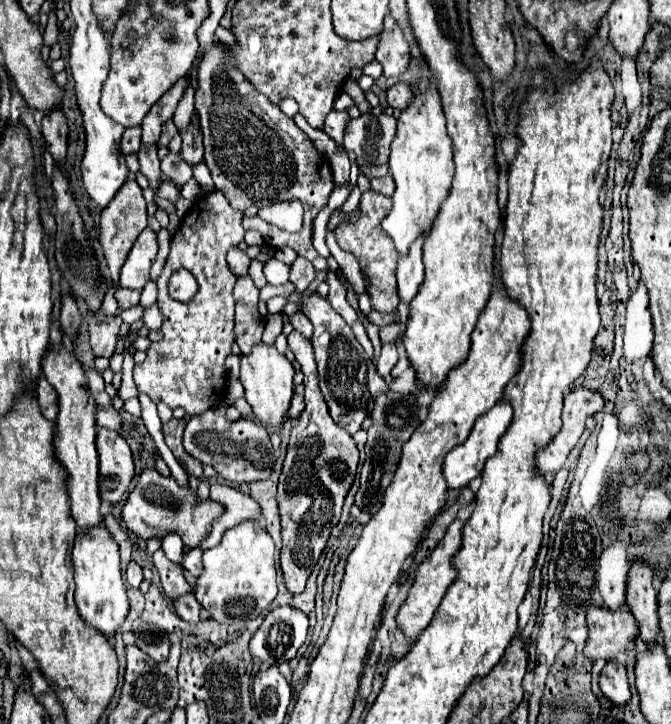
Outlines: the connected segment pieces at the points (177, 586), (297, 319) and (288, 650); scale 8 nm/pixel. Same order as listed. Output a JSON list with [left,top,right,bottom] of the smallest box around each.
[[152,550,192,600],[290,310,312,338],[250,606,308,664]]

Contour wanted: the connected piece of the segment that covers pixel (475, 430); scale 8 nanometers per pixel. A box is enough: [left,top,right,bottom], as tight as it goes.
[444,400,514,488]

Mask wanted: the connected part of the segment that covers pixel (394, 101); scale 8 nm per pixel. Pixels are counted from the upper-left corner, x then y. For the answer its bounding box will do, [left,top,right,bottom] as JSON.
[388,82,412,110]

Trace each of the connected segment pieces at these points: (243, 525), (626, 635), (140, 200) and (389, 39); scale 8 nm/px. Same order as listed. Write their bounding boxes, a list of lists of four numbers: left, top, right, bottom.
[[194,520,276,624],[586,604,638,658],[100,180,146,282],[376,16,410,78]]

